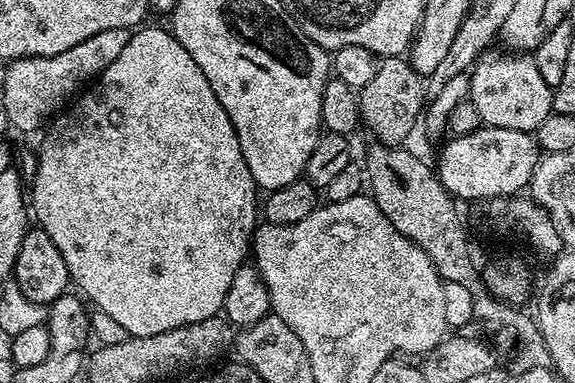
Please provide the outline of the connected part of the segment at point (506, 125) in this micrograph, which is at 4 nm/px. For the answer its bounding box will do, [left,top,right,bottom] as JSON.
[468,50,553,132]

